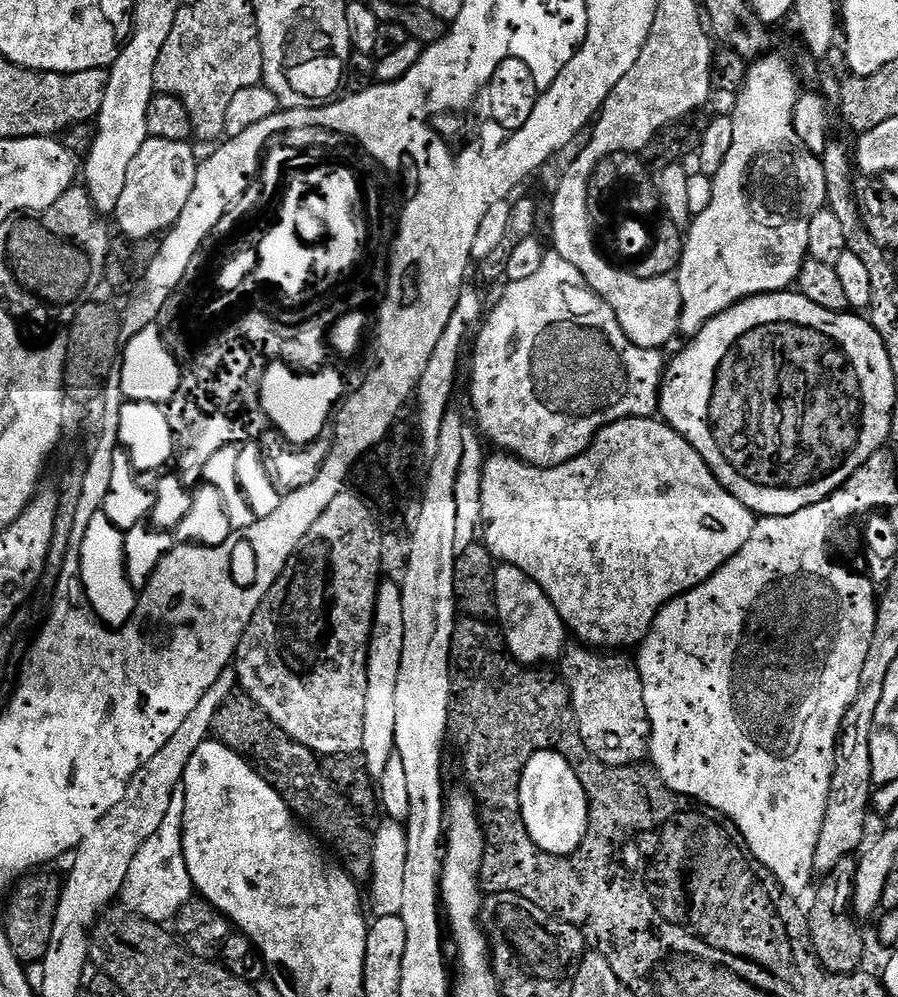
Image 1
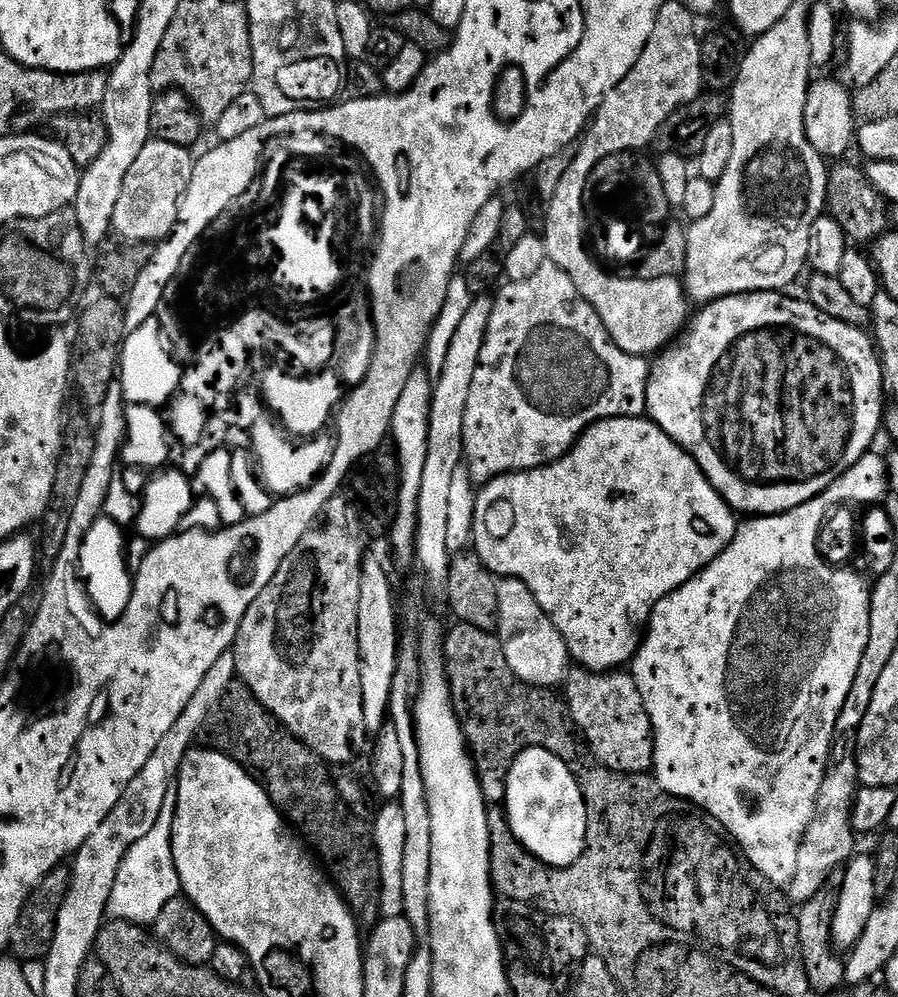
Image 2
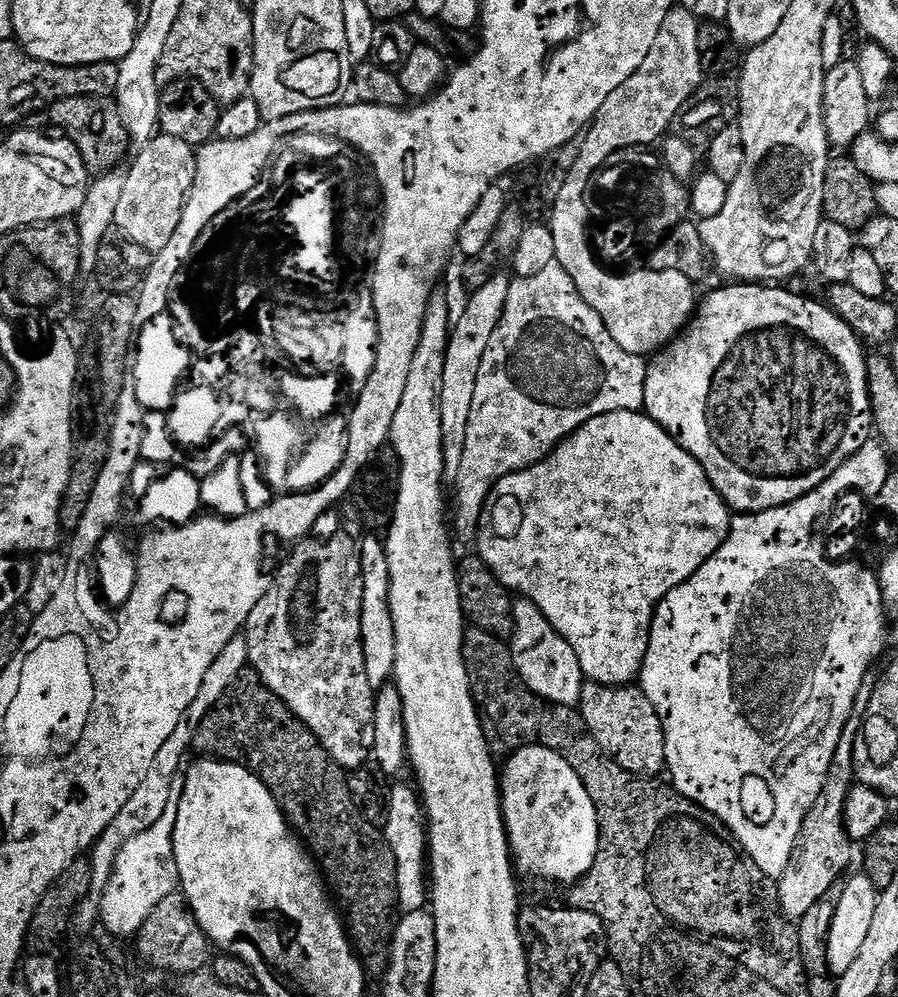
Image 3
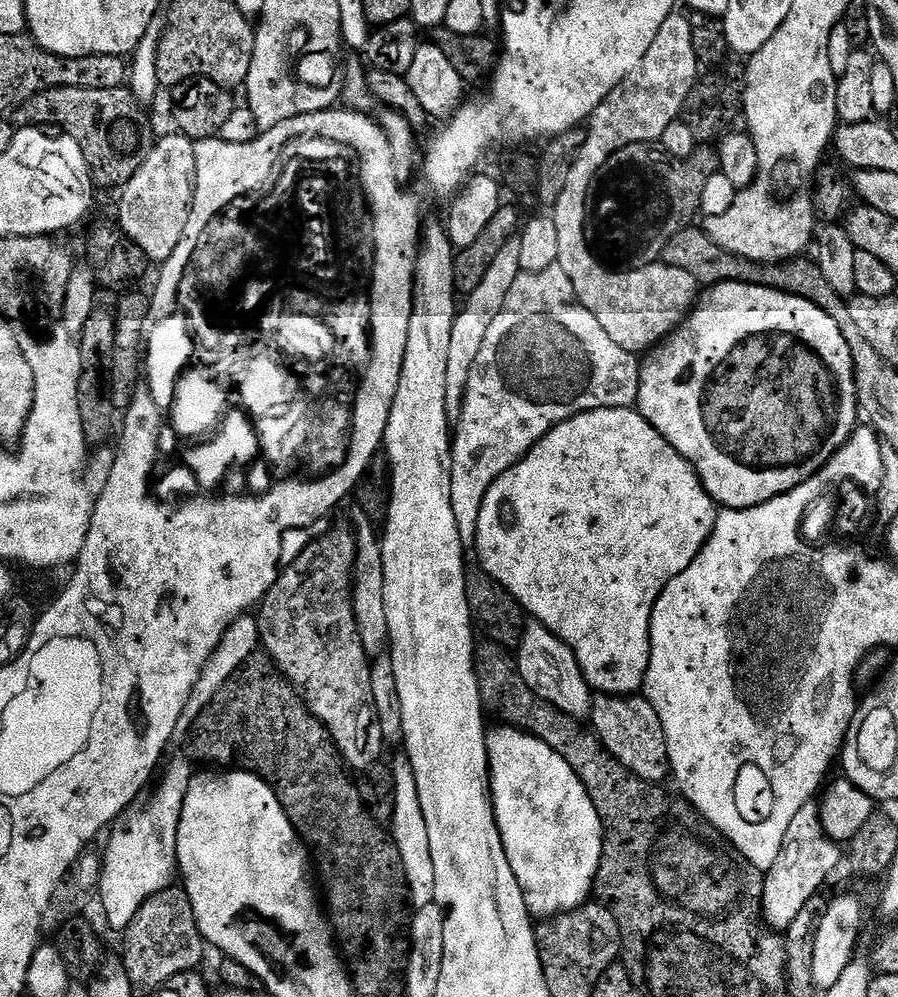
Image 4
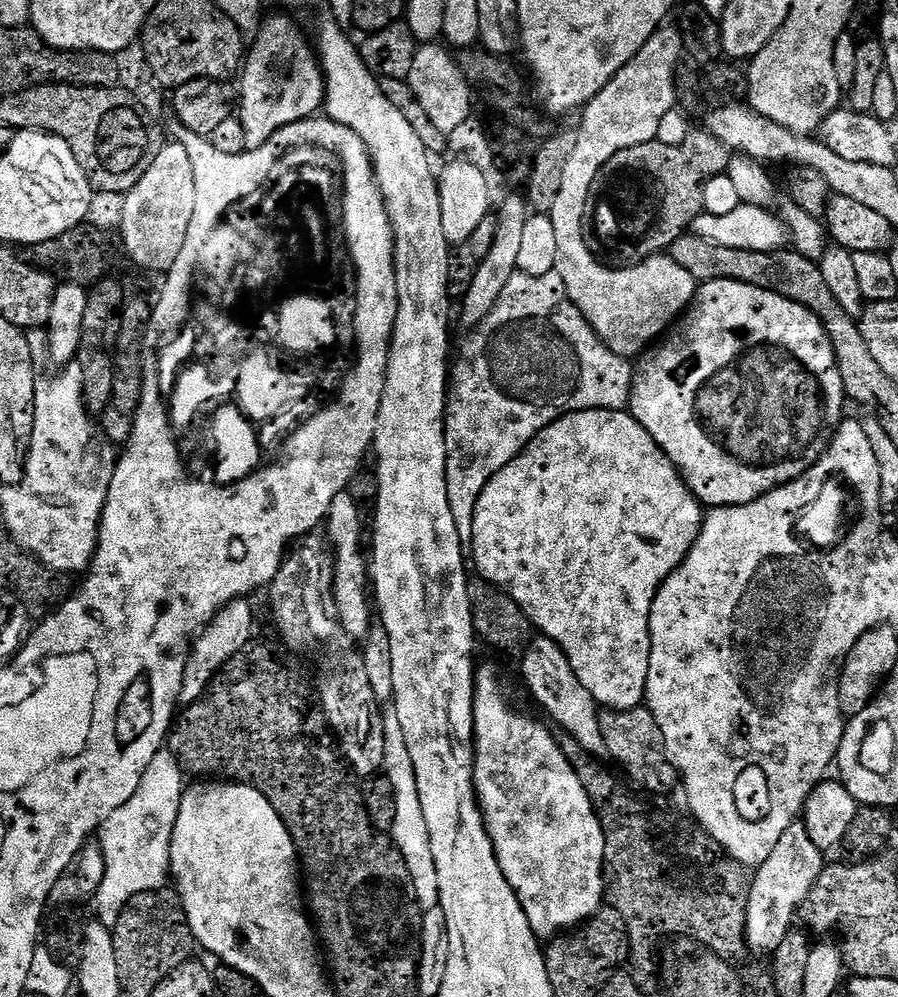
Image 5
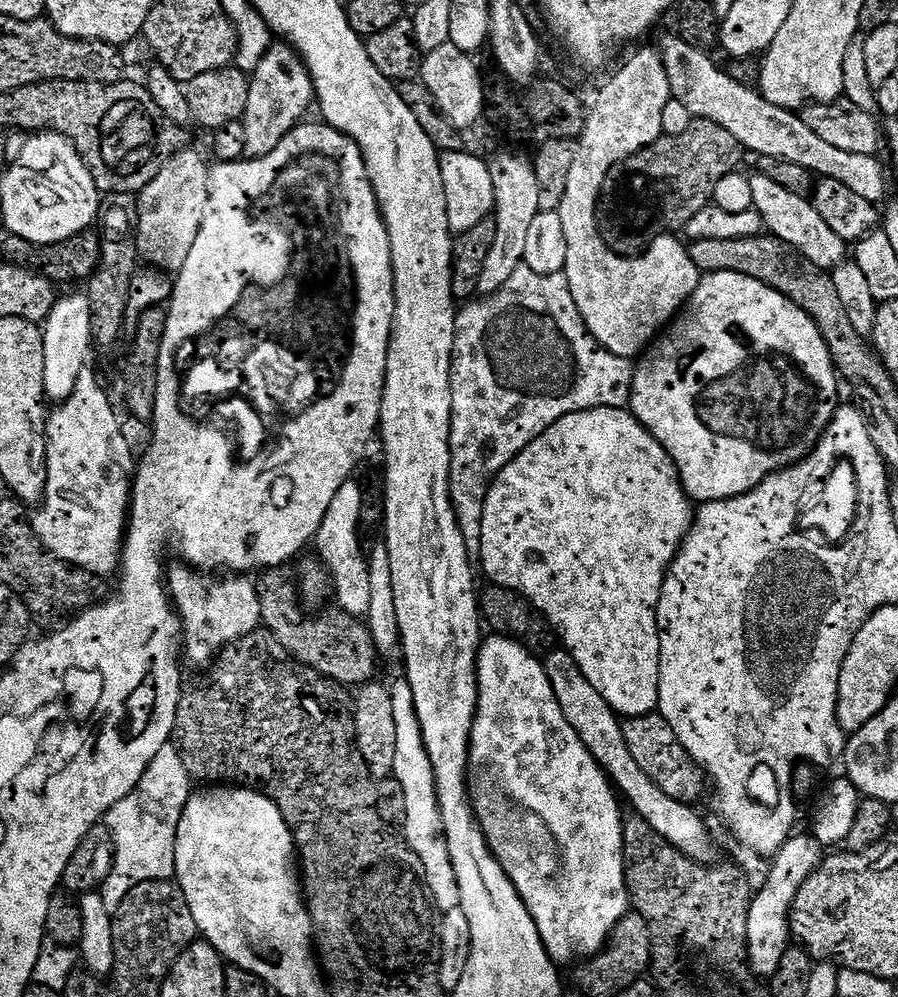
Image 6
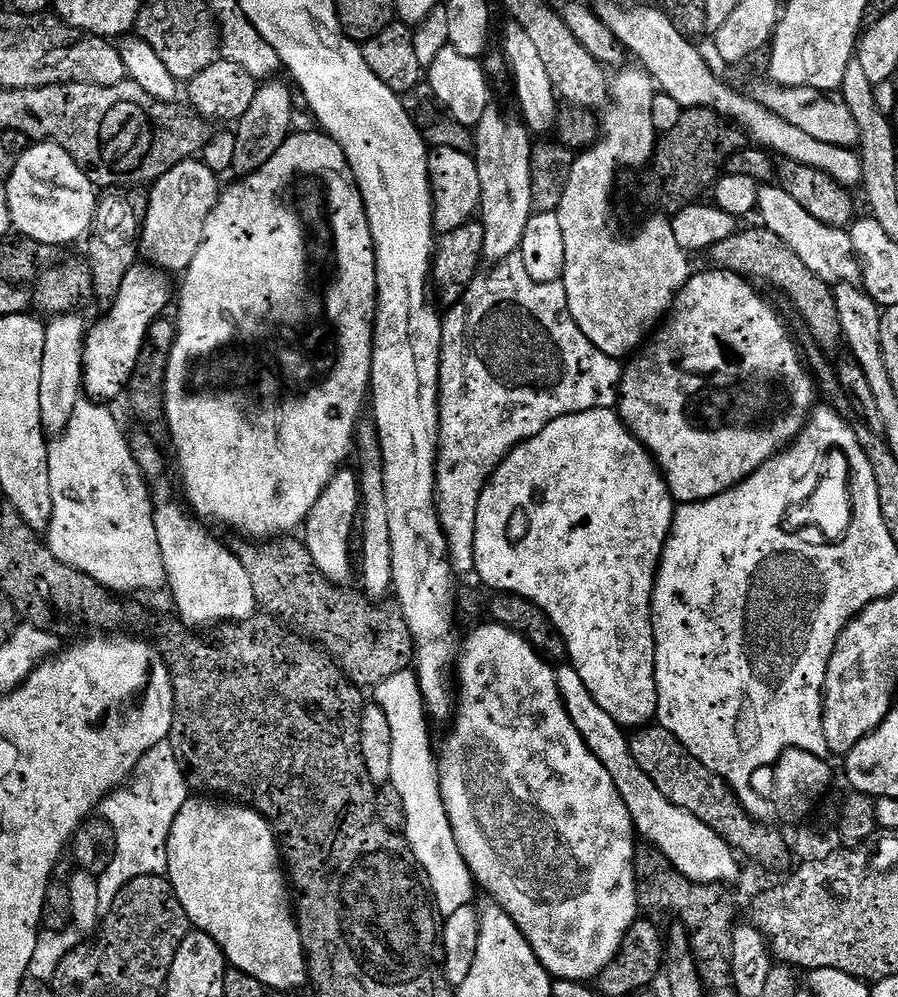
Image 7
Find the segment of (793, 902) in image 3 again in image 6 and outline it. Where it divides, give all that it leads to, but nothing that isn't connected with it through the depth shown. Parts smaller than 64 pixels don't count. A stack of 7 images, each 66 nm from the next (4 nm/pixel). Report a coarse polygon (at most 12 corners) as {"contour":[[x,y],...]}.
{"contour":[[808,834],[776,852],[747,916],[749,971],[771,979],[789,912],[823,849]]}

